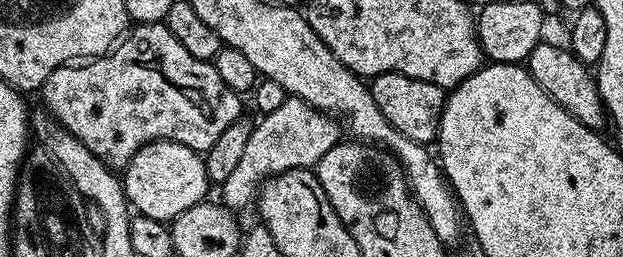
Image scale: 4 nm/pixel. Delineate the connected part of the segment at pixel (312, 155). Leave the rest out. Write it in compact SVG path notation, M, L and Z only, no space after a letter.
M286 98L283 106L264 113L260 119L253 124L235 170L219 185L220 203L230 210L245 208L248 204L250 207L270 176L296 168L312 169L321 161L323 154L327 154L327 150L334 148L342 139L342 125L334 117L296 98Z

